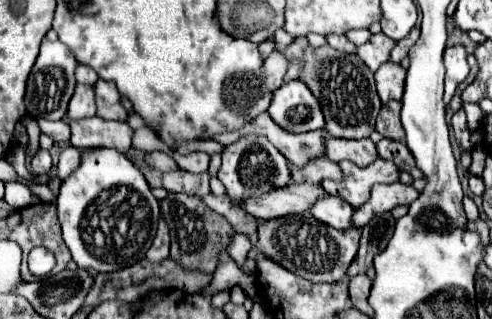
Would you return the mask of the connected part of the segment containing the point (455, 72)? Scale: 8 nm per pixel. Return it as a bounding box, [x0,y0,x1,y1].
[444,45,468,103]

